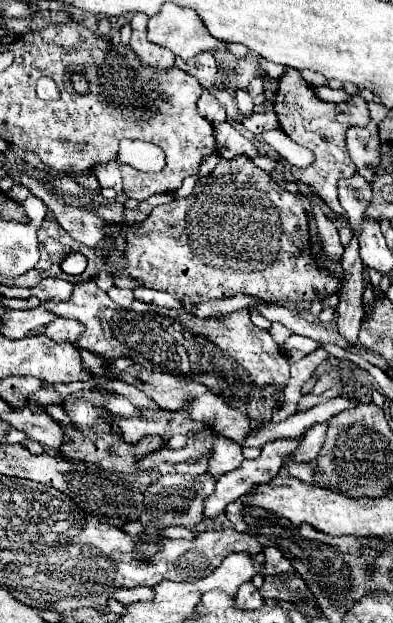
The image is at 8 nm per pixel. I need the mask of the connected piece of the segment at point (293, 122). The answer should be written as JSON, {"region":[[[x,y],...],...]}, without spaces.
{"region":[[[286,68],[274,96],[274,112],[278,116],[282,132],[314,154],[314,162],[308,168],[296,168],[288,164],[282,156],[276,156],[276,160],[282,162],[286,172],[290,172],[296,182],[306,184],[312,194],[322,198],[336,216],[346,216],[344,208],[338,202],[338,182],[356,174],[356,164],[350,160],[346,148],[346,130],[352,126],[366,126],[370,122],[368,102],[360,94],[354,94],[342,104],[328,104],[316,96],[314,88],[304,82],[298,70]]]}

